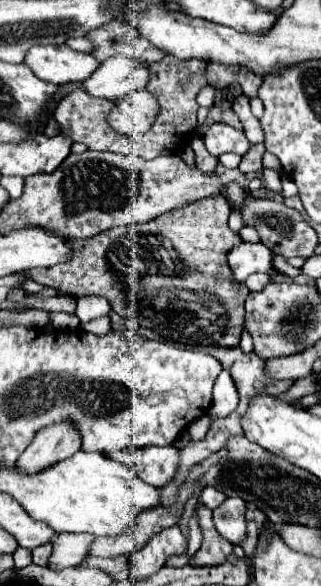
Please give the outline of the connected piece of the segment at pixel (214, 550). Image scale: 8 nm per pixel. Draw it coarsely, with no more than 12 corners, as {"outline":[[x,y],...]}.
{"outline":[[197,508],[203,532],[201,548],[191,556],[193,566],[223,564],[233,544],[215,532],[211,510]]}

